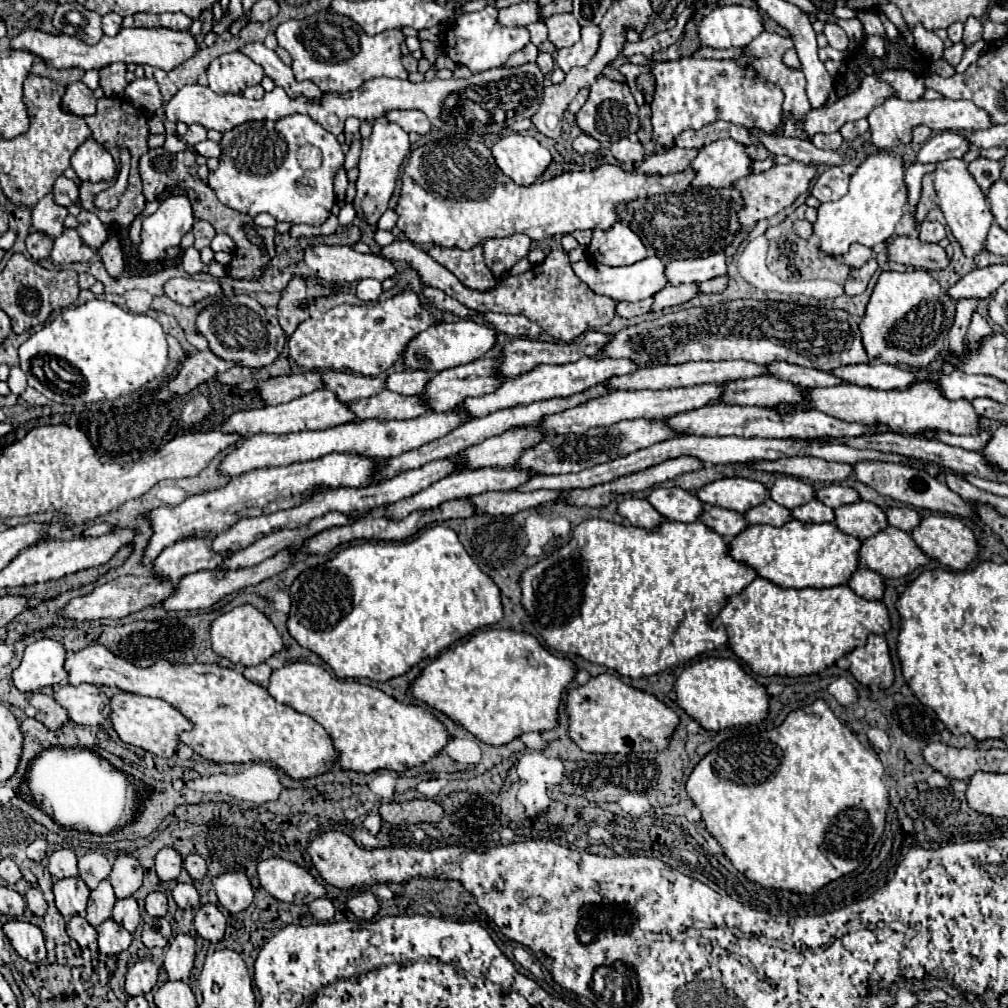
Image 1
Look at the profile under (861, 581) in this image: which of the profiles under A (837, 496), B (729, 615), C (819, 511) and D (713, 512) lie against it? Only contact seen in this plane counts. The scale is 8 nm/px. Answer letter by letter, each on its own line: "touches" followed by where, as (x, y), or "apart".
A: apart
B: touches (860, 595)
C: apart
D: apart

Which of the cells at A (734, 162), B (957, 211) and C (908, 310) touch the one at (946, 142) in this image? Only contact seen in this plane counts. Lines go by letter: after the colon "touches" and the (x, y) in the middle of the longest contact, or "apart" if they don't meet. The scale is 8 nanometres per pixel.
A: apart
B: touches (949, 158)
C: apart

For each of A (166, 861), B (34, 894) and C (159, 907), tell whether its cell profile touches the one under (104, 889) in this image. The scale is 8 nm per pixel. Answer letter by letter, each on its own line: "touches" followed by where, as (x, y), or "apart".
A: apart
B: apart
C: apart

